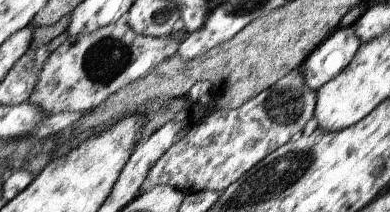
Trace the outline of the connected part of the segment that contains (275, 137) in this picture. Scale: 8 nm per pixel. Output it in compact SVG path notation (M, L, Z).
M302 66L293 68L276 84L242 106L232 110L216 109L192 126L184 138L175 142L153 164L140 193L152 190L156 185L170 185L185 194L212 191L221 195L255 164L284 146L294 134L302 134L306 122L314 117L317 96L305 83L301 70Z

